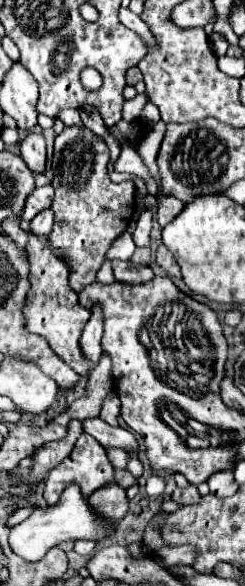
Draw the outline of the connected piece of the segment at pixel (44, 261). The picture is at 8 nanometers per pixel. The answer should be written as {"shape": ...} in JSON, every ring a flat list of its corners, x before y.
{"shape":[[30,236,28,240,28,260,30,260,30,294,28,294,28,306,26,306,26,328,34,334,40,334,46,338,50,348,78,374,78,376,90,376,90,362,84,360,82,348,78,348,78,340,82,336,82,328,86,326,90,318,90,310,82,308,78,304,78,294,72,292,68,286,68,266,48,248,44,246,36,236]]}

